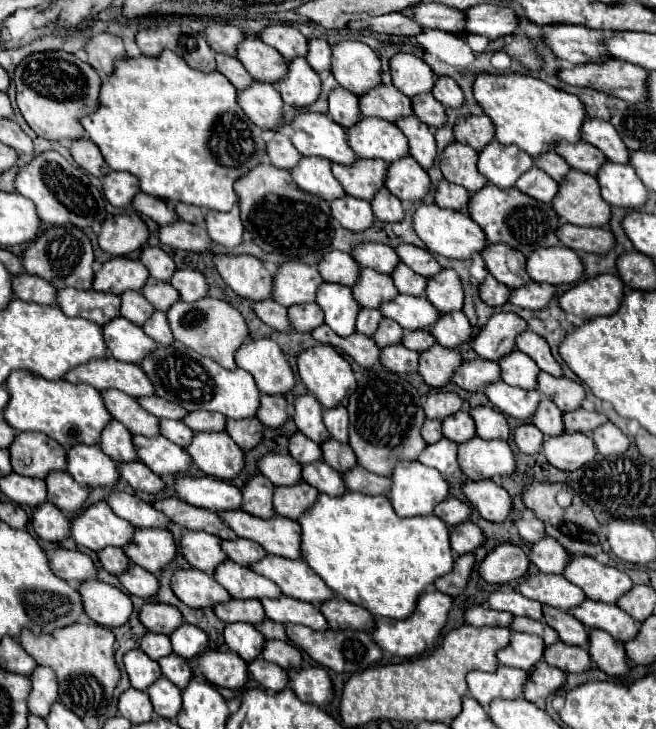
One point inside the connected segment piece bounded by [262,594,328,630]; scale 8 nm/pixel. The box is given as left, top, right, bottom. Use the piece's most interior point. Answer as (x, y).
(284, 609)

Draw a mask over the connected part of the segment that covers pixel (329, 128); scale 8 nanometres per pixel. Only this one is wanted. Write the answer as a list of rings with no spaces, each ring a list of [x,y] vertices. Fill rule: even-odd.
[[[304,112],[292,122],[292,144],[304,156],[318,156],[338,164],[354,164],[356,152],[348,144],[346,130],[326,114]]]

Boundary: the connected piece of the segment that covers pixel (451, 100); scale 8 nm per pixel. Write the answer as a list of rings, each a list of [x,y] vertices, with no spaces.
[[[440,76],[436,80],[432,94],[446,108],[462,108],[464,106],[464,92],[462,92],[462,88],[448,76]]]

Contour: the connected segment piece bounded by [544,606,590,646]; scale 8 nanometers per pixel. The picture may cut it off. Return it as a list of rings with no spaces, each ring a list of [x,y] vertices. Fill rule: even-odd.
[[[544,606],[544,622],[548,626],[552,626],[560,634],[560,640],[566,644],[588,646],[588,642],[590,642],[588,628],[564,610],[554,610],[550,606]]]

